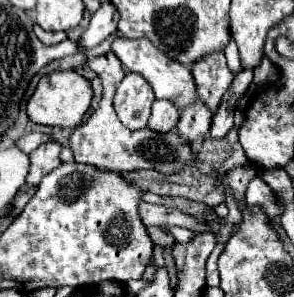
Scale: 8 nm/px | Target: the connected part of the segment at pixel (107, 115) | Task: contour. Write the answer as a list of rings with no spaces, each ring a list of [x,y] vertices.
[[[101,55],[97,59],[89,59],[87,65],[101,77],[103,81],[103,99],[97,111],[79,125],[71,137],[69,137],[69,147],[75,155],[77,163],[89,163],[99,169],[111,169],[111,171],[137,171],[137,169],[155,169],[161,173],[175,173],[181,169],[187,161],[195,157],[193,149],[185,145],[175,133],[153,133],[151,129],[141,129],[141,131],[129,131],[117,117],[113,109],[113,95],[121,79],[125,77],[121,61],[113,55]]]

